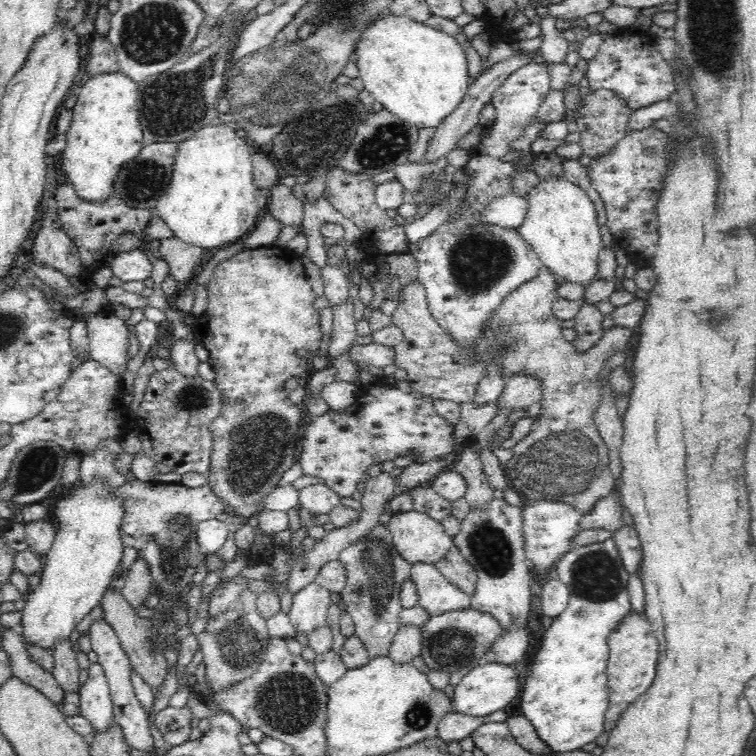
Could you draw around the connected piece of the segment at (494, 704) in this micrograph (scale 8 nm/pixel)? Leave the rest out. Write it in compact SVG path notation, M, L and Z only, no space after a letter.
M480 662L455 686L453 710L468 717L485 717L496 710L502 710L518 696L518 691L522 690L522 680L523 675L518 670L495 662Z

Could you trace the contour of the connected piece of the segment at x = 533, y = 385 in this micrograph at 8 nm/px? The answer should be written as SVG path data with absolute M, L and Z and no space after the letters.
M518 373L518 376L511 376L507 380L503 394L496 400L498 408L506 407L512 412L528 408L543 398L542 382L534 376L527 376L526 373Z

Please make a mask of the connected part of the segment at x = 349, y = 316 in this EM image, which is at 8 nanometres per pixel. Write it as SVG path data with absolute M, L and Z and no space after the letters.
M350 297L341 305L331 308L333 312L333 333L329 345L329 360L333 360L352 348L352 344L358 338L356 323L354 320L354 300Z

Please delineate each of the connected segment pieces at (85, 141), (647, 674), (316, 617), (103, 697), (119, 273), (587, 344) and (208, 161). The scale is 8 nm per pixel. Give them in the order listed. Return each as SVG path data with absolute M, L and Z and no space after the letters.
M120 70L103 71L84 80L74 118L65 132L62 170L80 198L88 202L105 201L113 194L115 176L121 166L136 158L144 146L143 130L137 109L137 82Z
M632 610L621 626L608 637L610 654L607 664L609 707L605 712L605 730L609 731L618 722L620 715L632 702L650 688L656 676L660 643L654 635L645 614Z
M316 582L293 594L293 603L288 618L297 634L308 638L310 632L326 625L328 607L332 603L330 594L329 590Z
M100 663L87 668L88 679L79 688L80 715L90 721L92 733L102 731L115 720L108 681Z
M142 249L122 251L115 254L109 264L111 275L124 282L140 282L151 276L153 264Z
M584 302L577 315L574 317L578 340L574 340L574 346L578 353L588 351L591 346L602 336L604 330L602 329L602 320L606 315L596 308L593 304Z
M209 123L199 127L190 138L179 142L175 152L175 162L170 184L154 208L154 214L170 227L173 236L180 240L199 246L206 252L225 247L228 242L236 243L246 236L258 222L265 209L258 207L256 202L257 186L253 183L252 154L244 139L238 138L236 128L232 130L230 124Z

